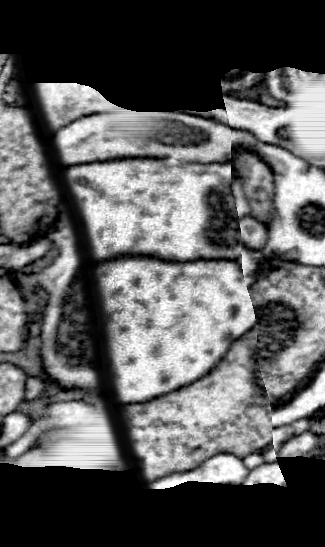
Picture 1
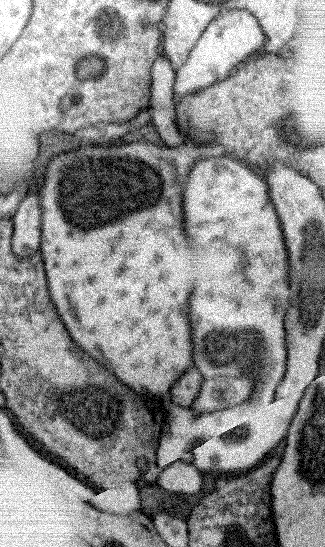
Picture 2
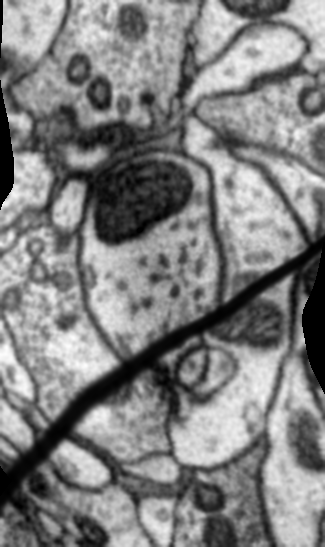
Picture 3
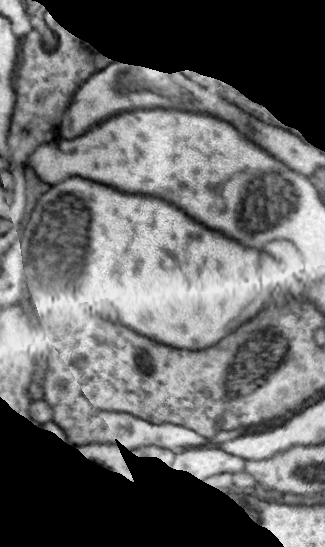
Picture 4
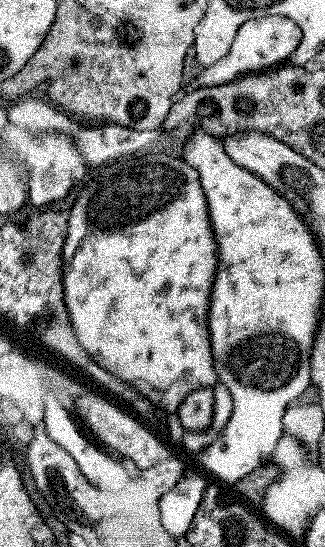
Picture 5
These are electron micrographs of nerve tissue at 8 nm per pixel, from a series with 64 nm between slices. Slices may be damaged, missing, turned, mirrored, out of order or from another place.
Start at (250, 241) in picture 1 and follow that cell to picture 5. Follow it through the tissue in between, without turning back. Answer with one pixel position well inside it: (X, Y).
(194, 413)

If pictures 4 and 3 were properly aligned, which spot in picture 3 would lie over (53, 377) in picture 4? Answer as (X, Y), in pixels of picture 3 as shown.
(40, 238)

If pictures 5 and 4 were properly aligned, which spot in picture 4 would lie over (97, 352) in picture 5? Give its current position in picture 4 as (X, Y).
(196, 339)

